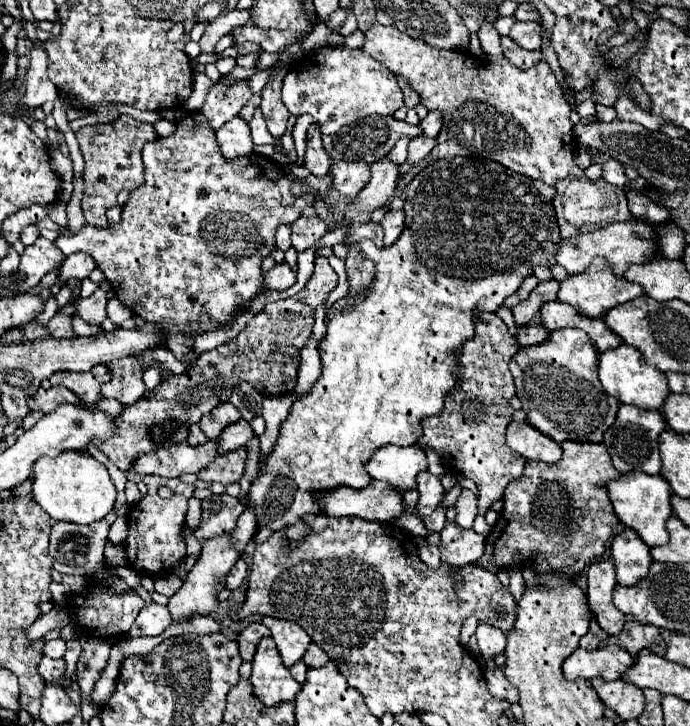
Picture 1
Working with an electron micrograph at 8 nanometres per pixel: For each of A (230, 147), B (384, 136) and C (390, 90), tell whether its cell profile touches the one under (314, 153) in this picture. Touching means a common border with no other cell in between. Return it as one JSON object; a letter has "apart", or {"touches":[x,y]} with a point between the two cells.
{"A":"apart","B":{"touches":[326,149]},"C":{"touches":[317,132]}}

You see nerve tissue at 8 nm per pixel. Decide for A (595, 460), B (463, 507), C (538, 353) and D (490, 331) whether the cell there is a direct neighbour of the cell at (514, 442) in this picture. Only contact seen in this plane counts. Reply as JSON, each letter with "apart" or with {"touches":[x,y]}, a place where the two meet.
{"A":{"touches":[547,462]},"B":"apart","C":{"touches":[542,433]},"D":{"touches":[510,446]}}

